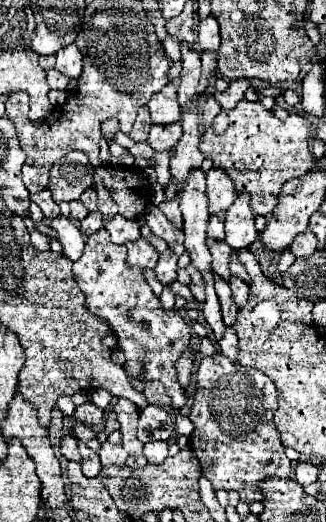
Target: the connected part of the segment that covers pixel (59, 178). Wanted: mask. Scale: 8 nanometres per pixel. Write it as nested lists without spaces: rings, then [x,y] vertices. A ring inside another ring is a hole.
[[[72,151],[62,157],[50,173],[50,191],[56,203],[70,203],[80,199],[82,191],[92,187],[94,167],[90,165],[88,157],[80,151]]]

